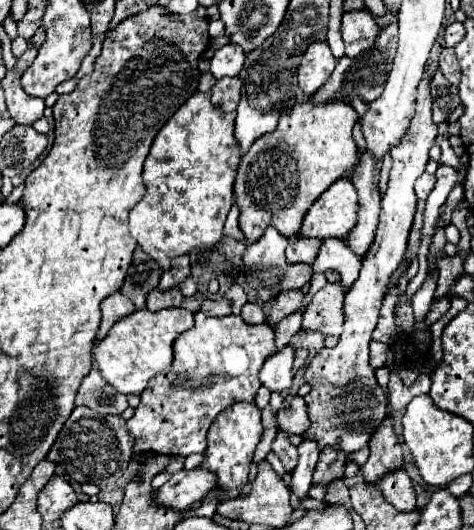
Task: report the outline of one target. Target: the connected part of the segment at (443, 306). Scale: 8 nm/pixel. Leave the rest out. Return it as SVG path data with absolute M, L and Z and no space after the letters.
M442 297L440 301L434 301L434 303L432 303L432 309L430 309L428 317L426 317L426 323L432 325L432 323L438 321L448 309L450 309L450 301L448 301L448 297Z

